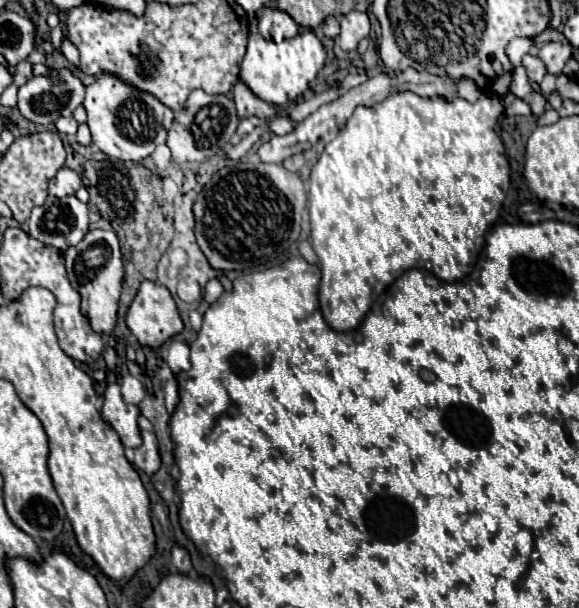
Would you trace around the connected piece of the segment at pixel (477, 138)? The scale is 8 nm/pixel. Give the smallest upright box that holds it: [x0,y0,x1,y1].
[308,91,514,331]

